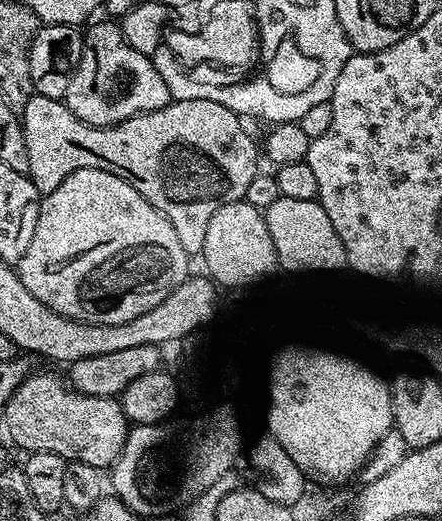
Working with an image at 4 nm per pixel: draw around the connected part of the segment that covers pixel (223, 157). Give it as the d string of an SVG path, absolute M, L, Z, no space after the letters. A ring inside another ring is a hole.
M32 94L30 101L21 109L21 122L23 124L23 136L25 137L25 153L29 153L29 169L25 174L28 179L33 181L33 185L39 190L40 196L53 193L53 189L57 189L57 185L61 185L61 181L65 181L65 177L69 177L69 173L73 173L77 169L101 169L105 173L113 173L113 177L121 177L129 185L133 185L133 189L137 189L137 193L141 193L141 197L145 197L145 201L149 201L149 205L156 207L167 218L169 225L173 225L173 230L177 232L177 241L181 241L181 249L185 249L188 257L198 256L202 252L205 245L205 232L209 230L209 221L213 221L213 213L217 213L217 209L221 209L221 205L240 202L243 199L245 189L249 189L249 181L253 181L253 177L260 174L261 171L261 167L259 167L261 151L257 143L251 140L250 133L243 128L244 120L225 105L202 97L196 97L196 99L175 97L161 109L153 109L149 113L129 117L112 127L94 127L78 119L67 108L64 100Z

